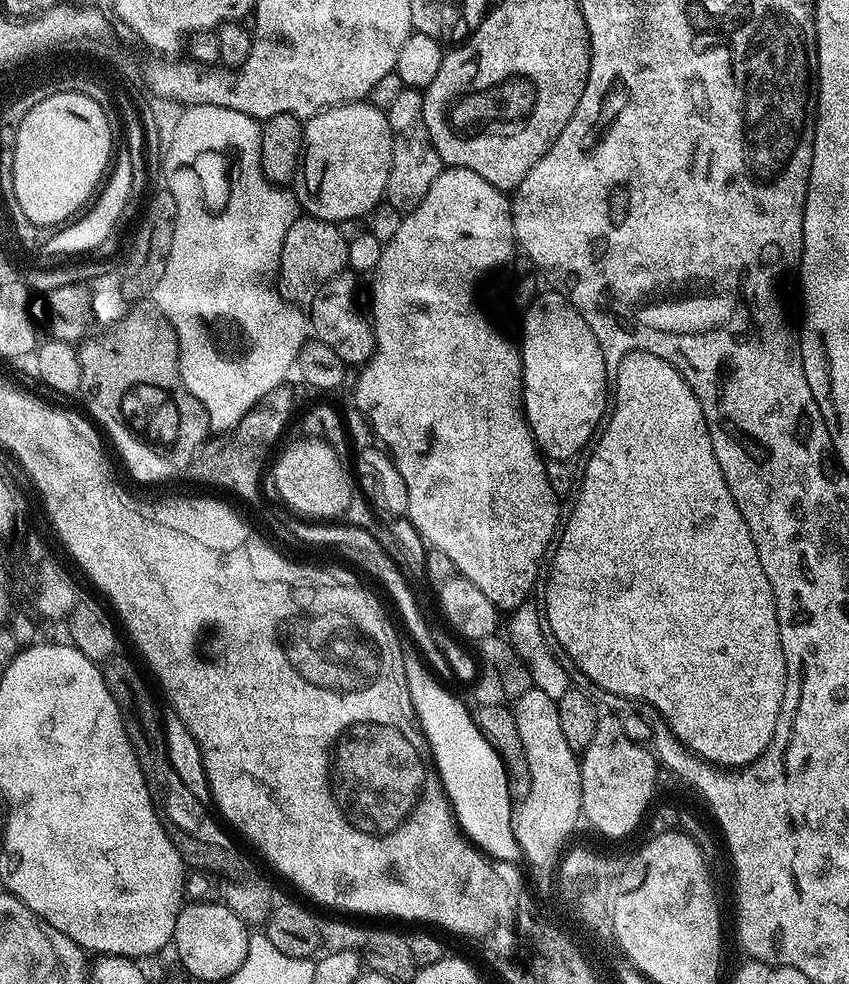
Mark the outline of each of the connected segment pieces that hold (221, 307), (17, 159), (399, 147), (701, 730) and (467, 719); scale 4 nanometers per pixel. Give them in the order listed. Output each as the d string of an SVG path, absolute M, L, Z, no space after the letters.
M208 105L185 107L178 119L174 136L163 149L162 173L164 172L164 180L168 183L169 193L167 192L167 195L172 201L174 219L172 239L166 244L168 257L164 260L164 269L162 267L159 269L154 281L151 299L174 326L180 347L180 377L186 390L190 390L190 394L194 394L194 398L198 398L202 402L208 415L209 429L216 434L227 432L263 396L270 394L270 390L285 383L289 379L288 375L293 375L298 354L302 350L302 346L312 336L312 321L309 313L305 309L303 312L302 309L287 304L280 297L282 295L281 289L274 283L280 270L280 255L282 254L282 242L286 242L286 230L290 230L290 226L294 226L298 215L298 201L287 187L273 184L264 176L264 170L260 165L260 126L261 121L254 119L253 116L242 114L238 110L226 110L225 107Z
M56 93L26 113L17 130L12 172L14 194L27 218L38 225L60 226L71 221L93 199L109 171L114 156L112 139L104 108L84 93Z
M404 87L402 94L398 94L394 101L394 106L386 109L386 115L392 131L392 157L386 200L402 214L407 214L415 210L422 198L426 198L426 190L430 190L434 178L438 178L442 170L442 161L426 130L423 91Z
M627 352L618 362L614 373L614 399L610 404L610 415L591 449L580 483L580 493L571 501L570 507L572 513L569 516L567 513L551 553L552 569L548 572L548 585L544 588L542 603L547 631L559 651L565 652L575 662L576 669L586 674L586 678L590 678L590 682L602 690L624 696L633 702L641 700L653 704L680 743L688 751L695 752L701 760L728 770L754 763L772 741L786 686L786 658L782 654L774 590L770 590L770 578L766 578L766 570L762 570L762 562L758 562L746 518L742 518L730 494L730 486L726 486L722 466L718 466L718 458L714 458L712 435L702 414L702 406L680 371L670 366L670 362L658 358L658 354Z
M408 684L416 714L422 714L420 724L426 724L424 737L432 747L432 759L444 783L444 792L452 802L452 811L465 836L493 861L521 859L520 847L512 829L514 805L508 793L504 763L482 738L472 721L472 712L465 716L430 716L430 702L420 700L420 684Z

